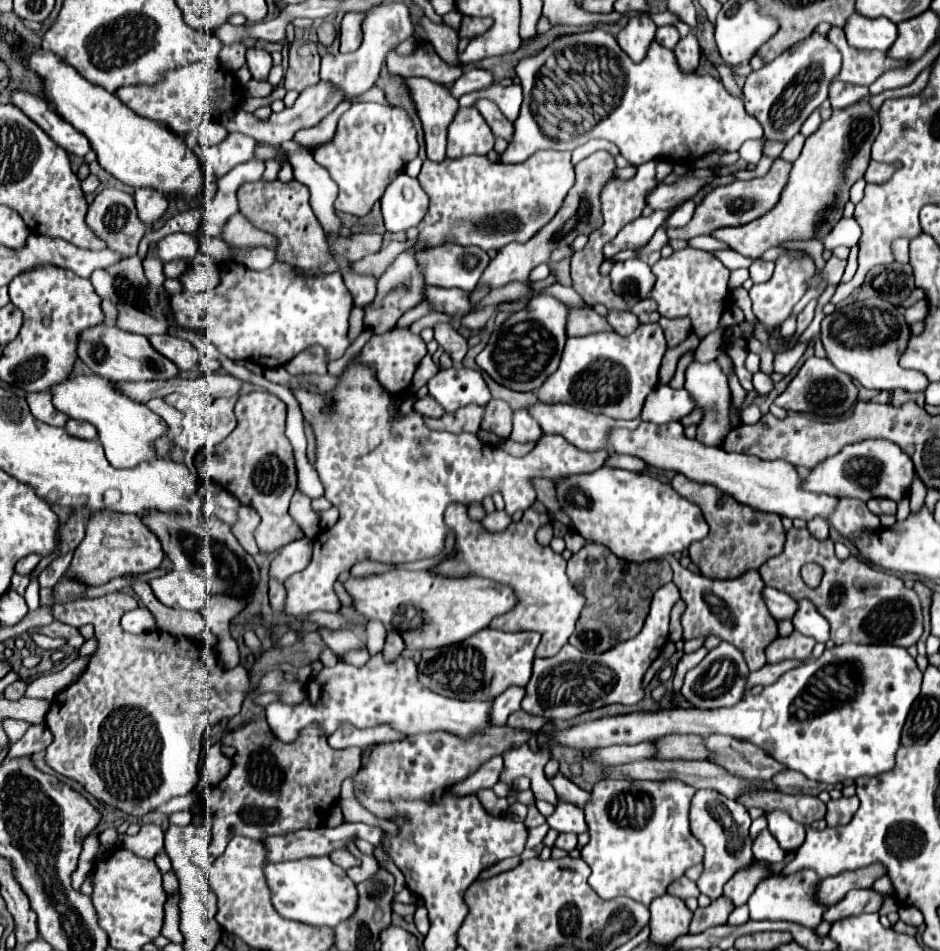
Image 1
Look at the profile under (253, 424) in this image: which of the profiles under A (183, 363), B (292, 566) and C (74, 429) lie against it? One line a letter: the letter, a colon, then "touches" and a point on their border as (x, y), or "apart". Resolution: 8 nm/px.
A: apart
B: touches (287, 543)
C: apart

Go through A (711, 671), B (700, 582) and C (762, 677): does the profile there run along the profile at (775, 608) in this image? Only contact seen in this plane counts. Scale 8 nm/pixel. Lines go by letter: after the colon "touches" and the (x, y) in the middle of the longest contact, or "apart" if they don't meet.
A: apart
B: touches (766, 606)
C: apart

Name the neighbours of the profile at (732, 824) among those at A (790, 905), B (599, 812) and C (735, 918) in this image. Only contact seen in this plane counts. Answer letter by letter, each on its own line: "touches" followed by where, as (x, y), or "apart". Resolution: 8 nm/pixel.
A: apart
B: touches (691, 829)
C: apart

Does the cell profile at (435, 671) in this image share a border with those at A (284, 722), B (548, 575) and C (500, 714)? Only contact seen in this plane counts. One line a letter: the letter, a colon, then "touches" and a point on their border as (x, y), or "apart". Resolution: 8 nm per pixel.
A: touches (443, 694)
B: touches (521, 631)
C: touches (507, 688)

